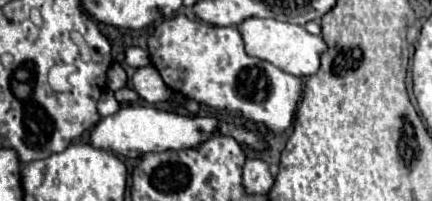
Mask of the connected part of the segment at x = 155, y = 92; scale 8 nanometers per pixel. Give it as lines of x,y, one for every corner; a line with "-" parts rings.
154,66
136,68
136,72
132,76
132,84
134,84
134,90
138,92
138,96
144,98
148,104
166,102
172,96
172,92
168,90
168,86
164,84
162,76
158,74
158,70

